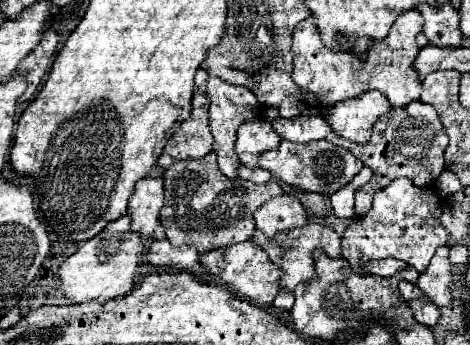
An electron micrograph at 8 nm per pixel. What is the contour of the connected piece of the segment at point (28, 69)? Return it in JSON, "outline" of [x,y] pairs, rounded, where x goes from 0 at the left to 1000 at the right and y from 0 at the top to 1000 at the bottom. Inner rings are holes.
{"outline":[[[96,87],[87,122],[74,133],[74,145],[66,145],[36,191],[36,214],[53,220],[57,232],[57,267],[45,278],[45,290],[66,290],[79,249],[91,238],[96,214],[104,209],[109,186],[113,186],[113,162],[117,162],[117,139],[126,128],[126,99],[117,87]]]}

